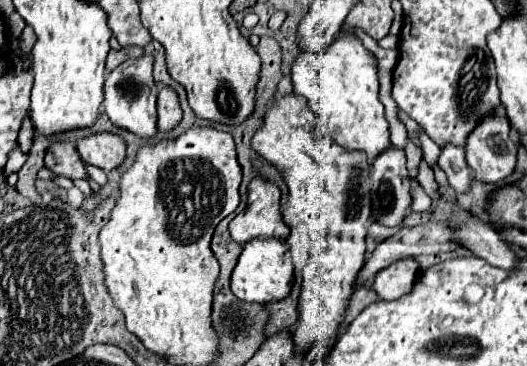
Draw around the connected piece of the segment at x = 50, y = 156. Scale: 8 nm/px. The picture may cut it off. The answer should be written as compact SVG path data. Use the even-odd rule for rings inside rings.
M54 141L50 145L50 149L46 151L44 157L44 165L56 173L56 175L64 175L68 179L86 179L86 169L84 163L76 151L76 147L70 141Z

